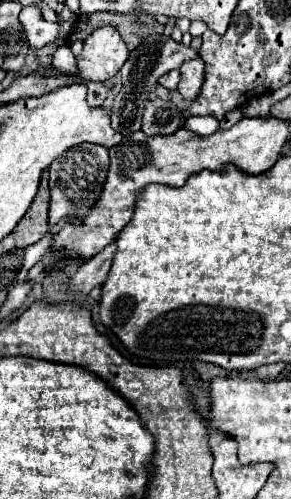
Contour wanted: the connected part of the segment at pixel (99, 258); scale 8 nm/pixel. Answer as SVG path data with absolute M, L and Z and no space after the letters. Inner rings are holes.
M115 239L103 249L99 251L99 255L91 257L89 261L85 261L77 273L73 275L71 283L69 283L69 289L71 291L83 291L83 293L89 293L95 285L103 283L107 279L107 273L109 273L109 267L113 263L113 255L115 255Z

